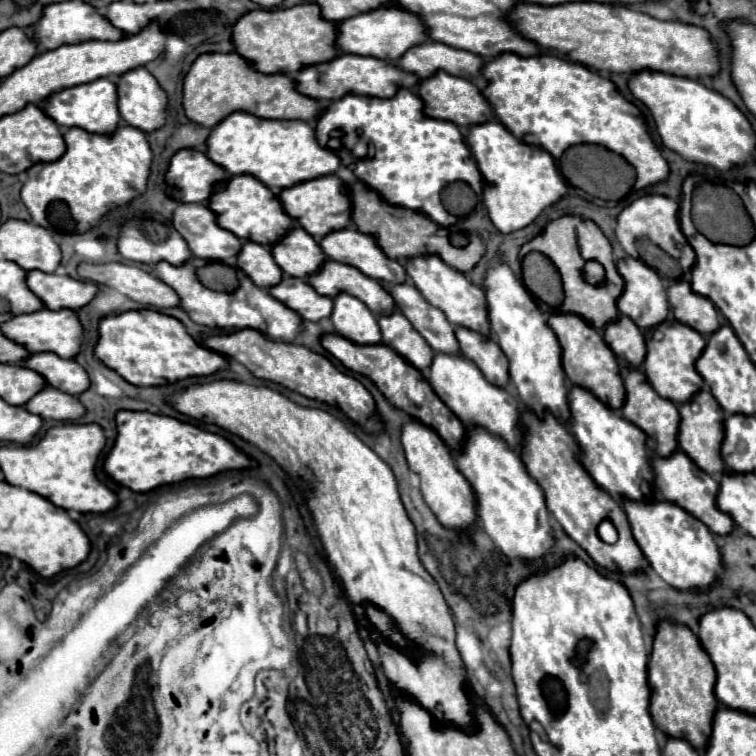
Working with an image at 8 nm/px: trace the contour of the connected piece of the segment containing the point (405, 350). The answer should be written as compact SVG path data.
M394 312L390 316L380 316L378 324L382 330L382 344L398 352L418 370L430 366L430 360L434 358L432 348L426 344L426 340L422 340L422 336L412 328L412 324L400 312Z

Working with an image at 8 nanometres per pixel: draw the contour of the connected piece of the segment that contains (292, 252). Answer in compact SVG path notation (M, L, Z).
M292 228L280 242L272 246L276 264L296 278L306 278L310 272L318 272L326 262L326 254L318 248L318 240L310 236L304 228Z

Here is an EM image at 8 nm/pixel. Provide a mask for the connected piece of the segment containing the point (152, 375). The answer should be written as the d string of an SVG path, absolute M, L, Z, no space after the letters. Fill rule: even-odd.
M130 310L100 322L96 356L134 386L164 386L190 376L208 376L228 368L228 360L196 342L184 324L156 310Z

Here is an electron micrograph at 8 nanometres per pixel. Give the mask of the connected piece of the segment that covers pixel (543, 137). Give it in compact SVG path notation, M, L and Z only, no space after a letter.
M504 52L496 60L484 66L482 76L488 80L488 88L484 90L484 96L494 106L500 122L524 144L534 144L538 148L544 148L556 160L558 156L562 156L566 148L570 148L570 144L602 144L604 148L610 148L612 152L626 156L626 160L634 164L638 172L638 180L636 180L638 190L668 180L668 174L670 174L668 162L662 158L660 150L654 146L648 134L648 128L644 120L640 118L640 108L634 106L630 100L626 100L618 92L616 84L608 78L602 78L598 72L582 64L562 60L558 56L550 56L550 54L522 58L514 52Z

